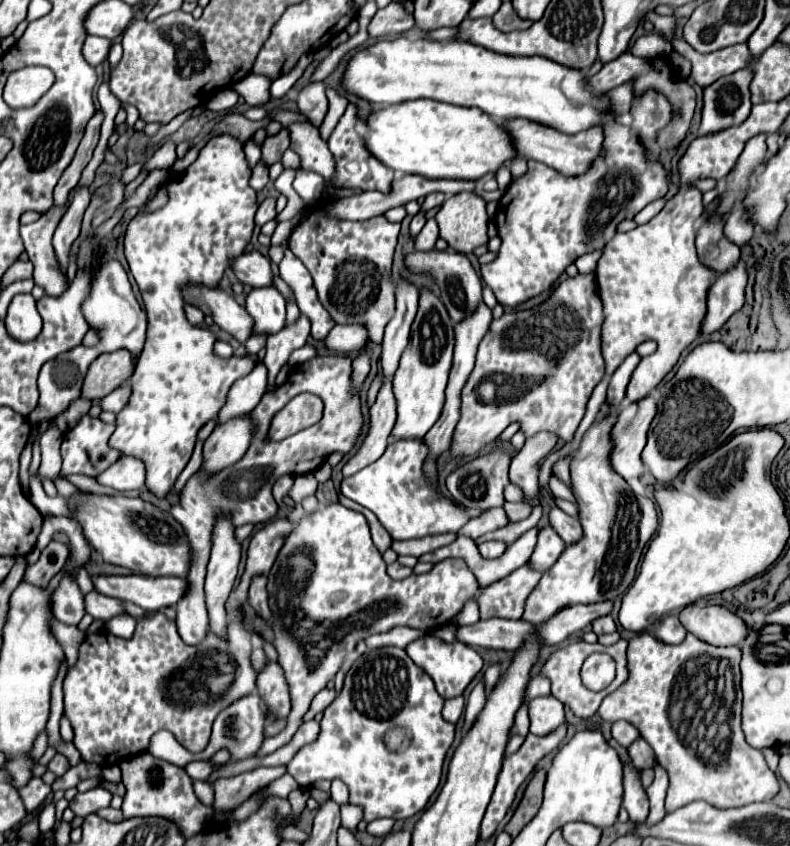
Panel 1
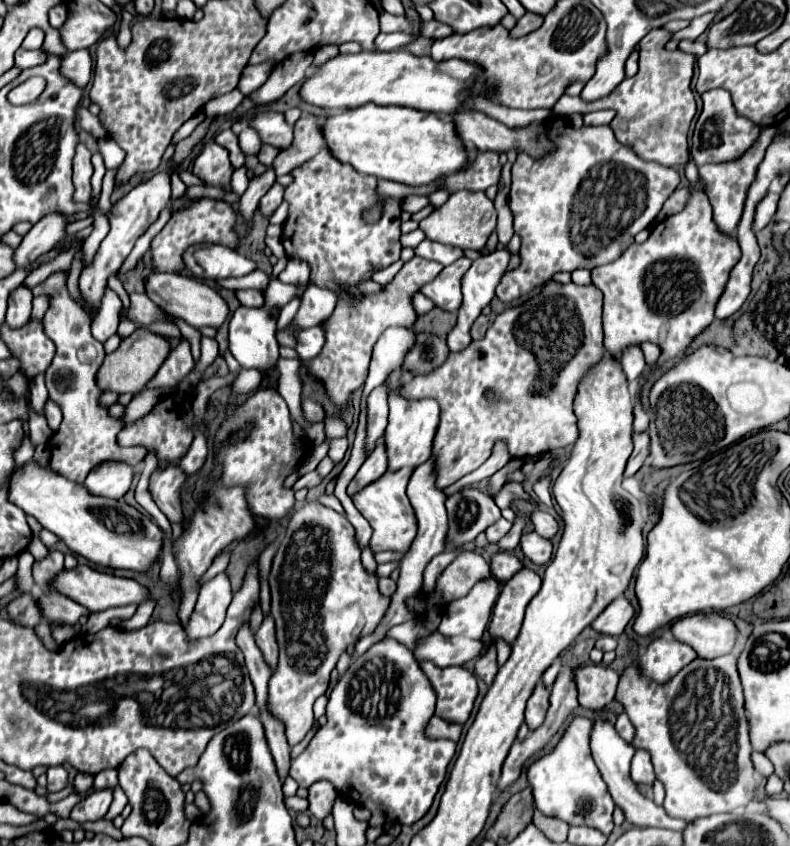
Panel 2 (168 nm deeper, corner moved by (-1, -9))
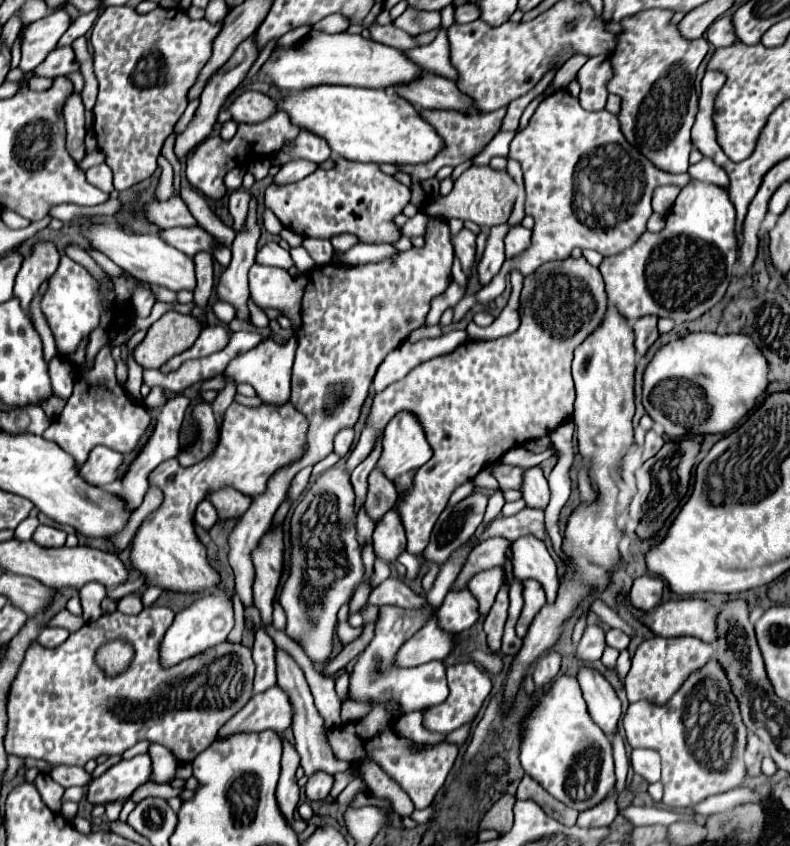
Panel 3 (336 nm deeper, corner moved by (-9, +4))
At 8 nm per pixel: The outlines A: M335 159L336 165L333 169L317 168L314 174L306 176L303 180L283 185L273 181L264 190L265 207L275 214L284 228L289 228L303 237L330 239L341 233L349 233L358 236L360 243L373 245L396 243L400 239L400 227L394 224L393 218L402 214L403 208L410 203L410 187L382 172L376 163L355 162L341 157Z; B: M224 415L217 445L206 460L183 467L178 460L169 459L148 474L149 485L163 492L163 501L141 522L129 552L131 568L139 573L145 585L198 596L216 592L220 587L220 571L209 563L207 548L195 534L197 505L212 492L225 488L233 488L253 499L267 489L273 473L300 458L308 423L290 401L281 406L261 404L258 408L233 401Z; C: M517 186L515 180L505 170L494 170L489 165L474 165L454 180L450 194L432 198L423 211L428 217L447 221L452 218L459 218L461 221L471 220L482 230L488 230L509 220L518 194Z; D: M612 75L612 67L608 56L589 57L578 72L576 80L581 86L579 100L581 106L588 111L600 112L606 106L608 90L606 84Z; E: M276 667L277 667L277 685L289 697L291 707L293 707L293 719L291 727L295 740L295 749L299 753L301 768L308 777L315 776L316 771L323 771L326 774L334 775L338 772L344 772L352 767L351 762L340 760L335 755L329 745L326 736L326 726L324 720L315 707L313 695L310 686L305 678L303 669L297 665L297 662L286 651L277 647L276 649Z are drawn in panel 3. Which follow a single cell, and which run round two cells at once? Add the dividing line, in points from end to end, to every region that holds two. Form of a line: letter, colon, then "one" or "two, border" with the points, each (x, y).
A: one
B: one
C: one
D: one
E: one

